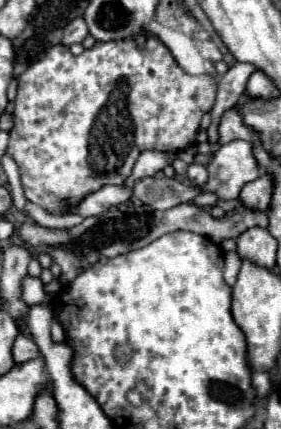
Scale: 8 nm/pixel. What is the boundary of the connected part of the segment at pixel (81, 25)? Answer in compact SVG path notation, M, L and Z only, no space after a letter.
M75 18L73 22L67 24L67 28L65 28L65 32L63 32L63 44L65 44L65 46L81 44L87 34L89 34L87 22L83 22L83 18Z

